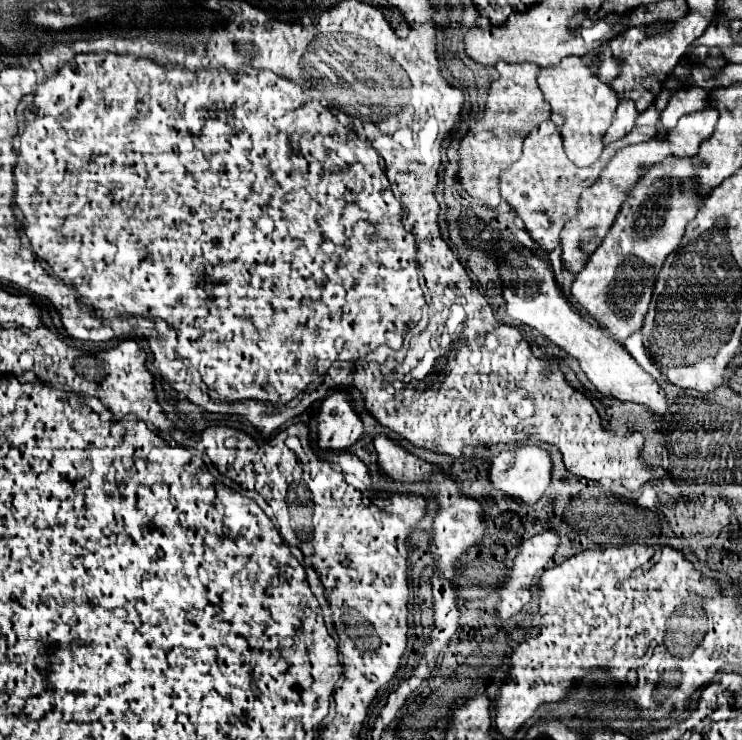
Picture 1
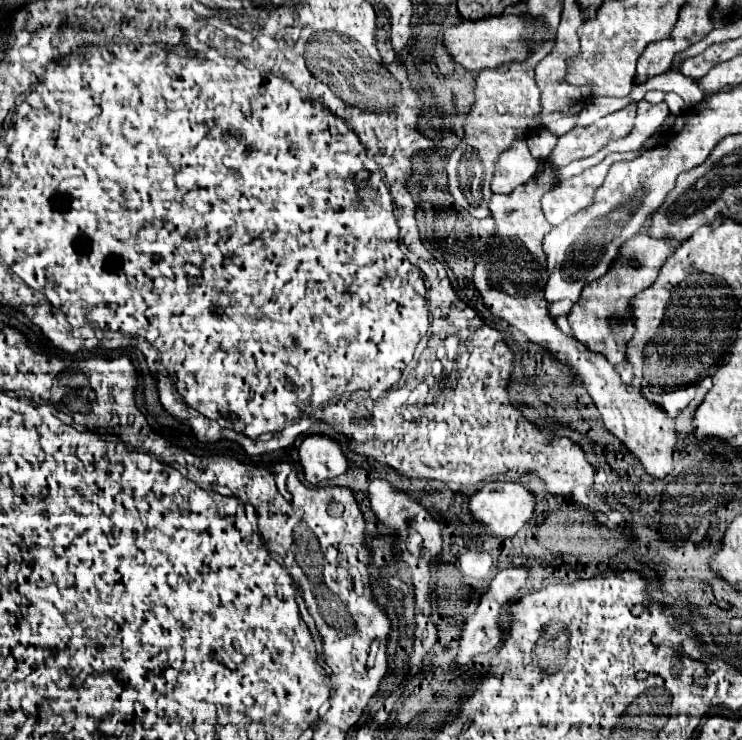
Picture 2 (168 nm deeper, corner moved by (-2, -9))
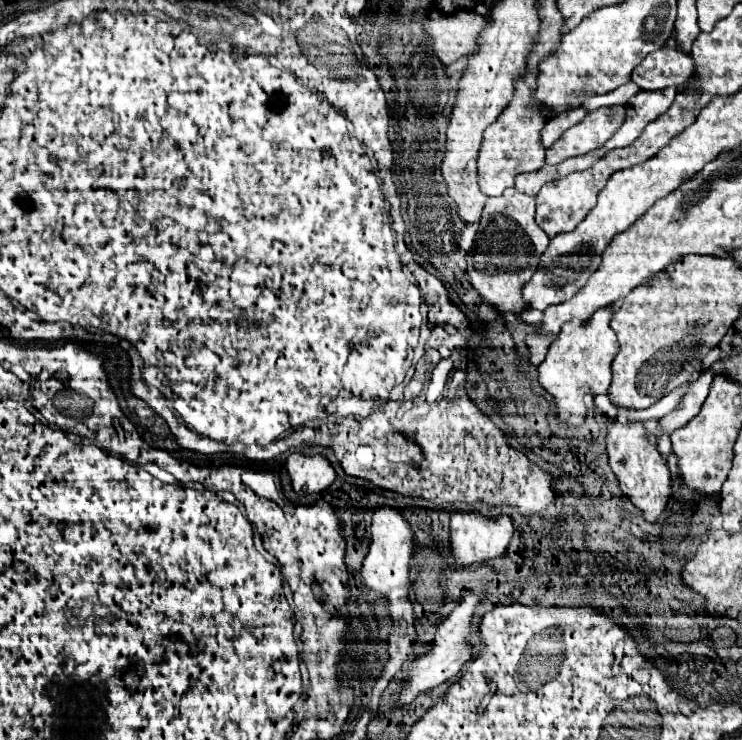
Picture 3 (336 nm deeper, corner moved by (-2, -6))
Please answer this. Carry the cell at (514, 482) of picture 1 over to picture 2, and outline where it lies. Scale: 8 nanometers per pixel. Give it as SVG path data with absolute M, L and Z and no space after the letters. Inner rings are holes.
M494 480L494 482L484 484L482 490L478 490L470 498L470 512L472 512L474 520L478 520L486 526L486 532L490 532L498 538L512 538L532 518L536 502L538 502L538 498L524 484Z

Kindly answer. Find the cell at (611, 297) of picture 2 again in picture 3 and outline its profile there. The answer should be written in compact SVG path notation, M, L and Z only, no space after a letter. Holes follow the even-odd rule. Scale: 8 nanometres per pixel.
M604 307L596 311L596 315L592 315L590 323L578 323L578 321L566 323L558 339L550 345L546 359L538 367L538 383L548 395L552 395L560 425L580 427L588 415L584 397L602 395L610 385L612 379L610 365L620 349L616 333L610 329L610 319L612 309Z

